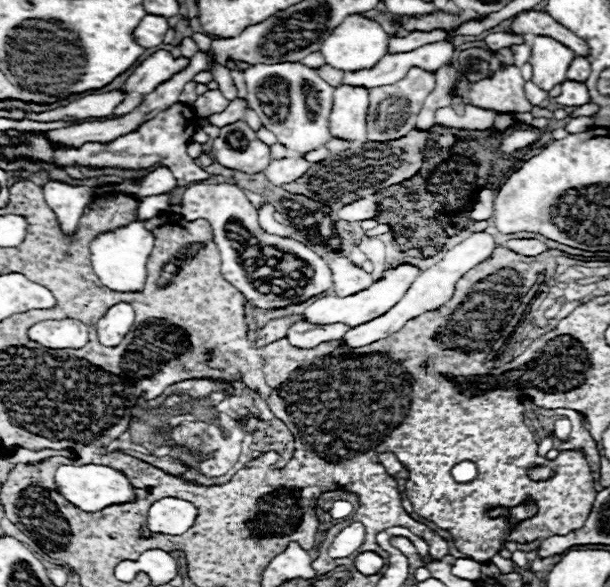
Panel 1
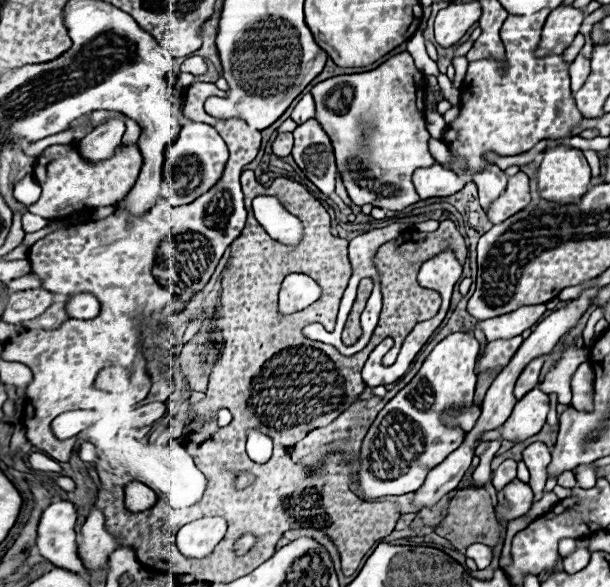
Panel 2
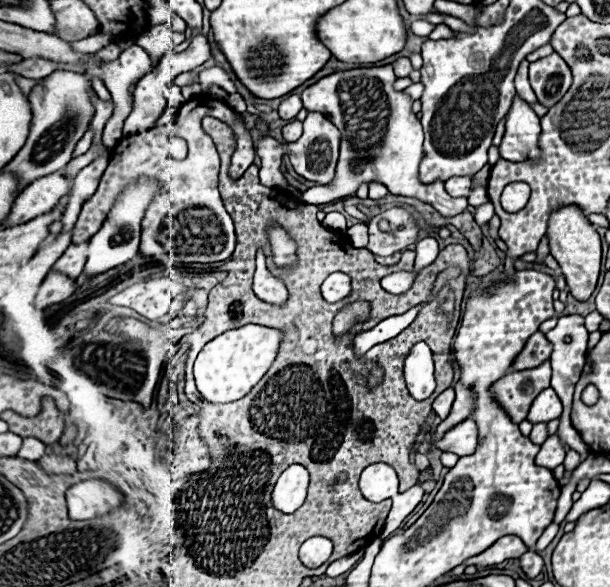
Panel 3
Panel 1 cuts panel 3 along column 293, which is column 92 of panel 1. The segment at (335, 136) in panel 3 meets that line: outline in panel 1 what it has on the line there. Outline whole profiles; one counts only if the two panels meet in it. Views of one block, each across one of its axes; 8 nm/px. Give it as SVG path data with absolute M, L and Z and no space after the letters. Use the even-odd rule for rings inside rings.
M176 102L168 110L160 112L152 120L144 122L134 132L124 134L124 136L116 138L114 142L108 142L108 144L90 142L90 144L84 144L80 150L52 150L44 138L34 136L34 138L30 138L28 148L12 150L12 158L14 156L34 156L34 158L42 158L42 160L54 160L62 166L64 164L84 164L84 166L118 166L118 168L154 168L156 164L158 166L162 164L164 168L168 168L172 172L178 186L184 188L192 182L204 181L211 177L203 168L196 166L194 160L186 154L186 146L196 128L198 128L196 114L192 112L192 108L182 102Z

